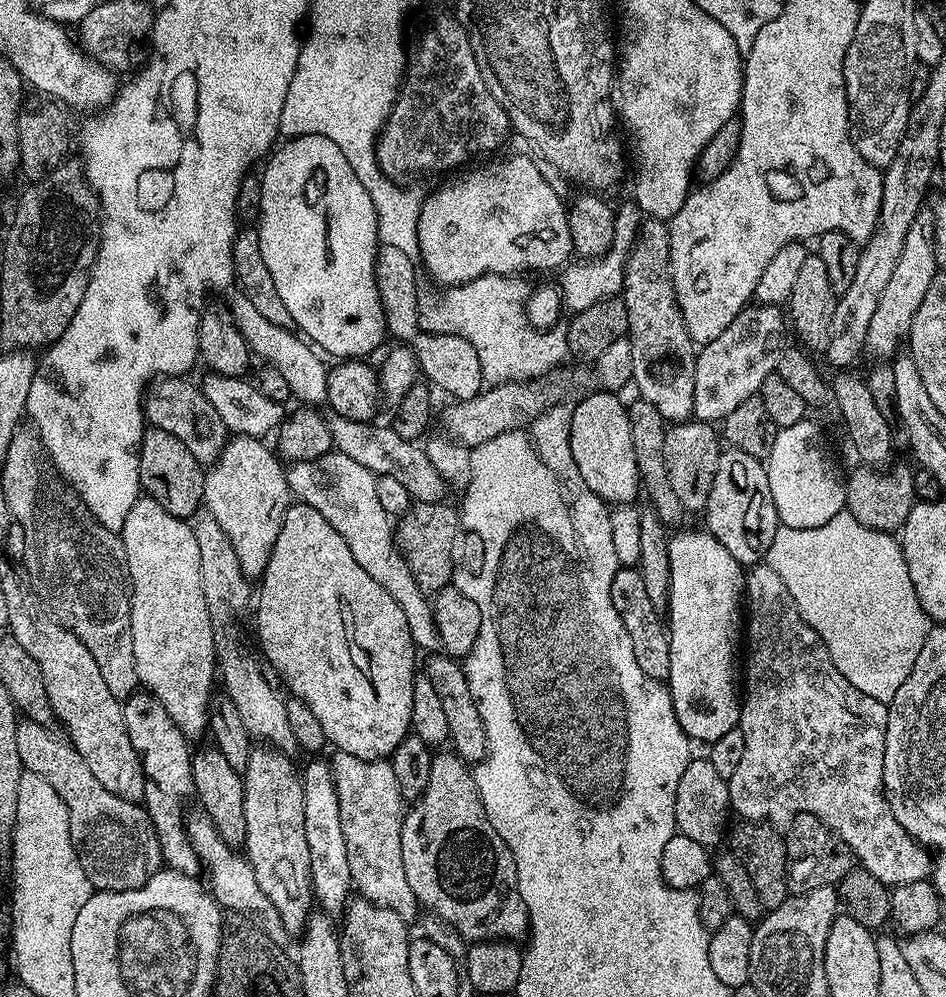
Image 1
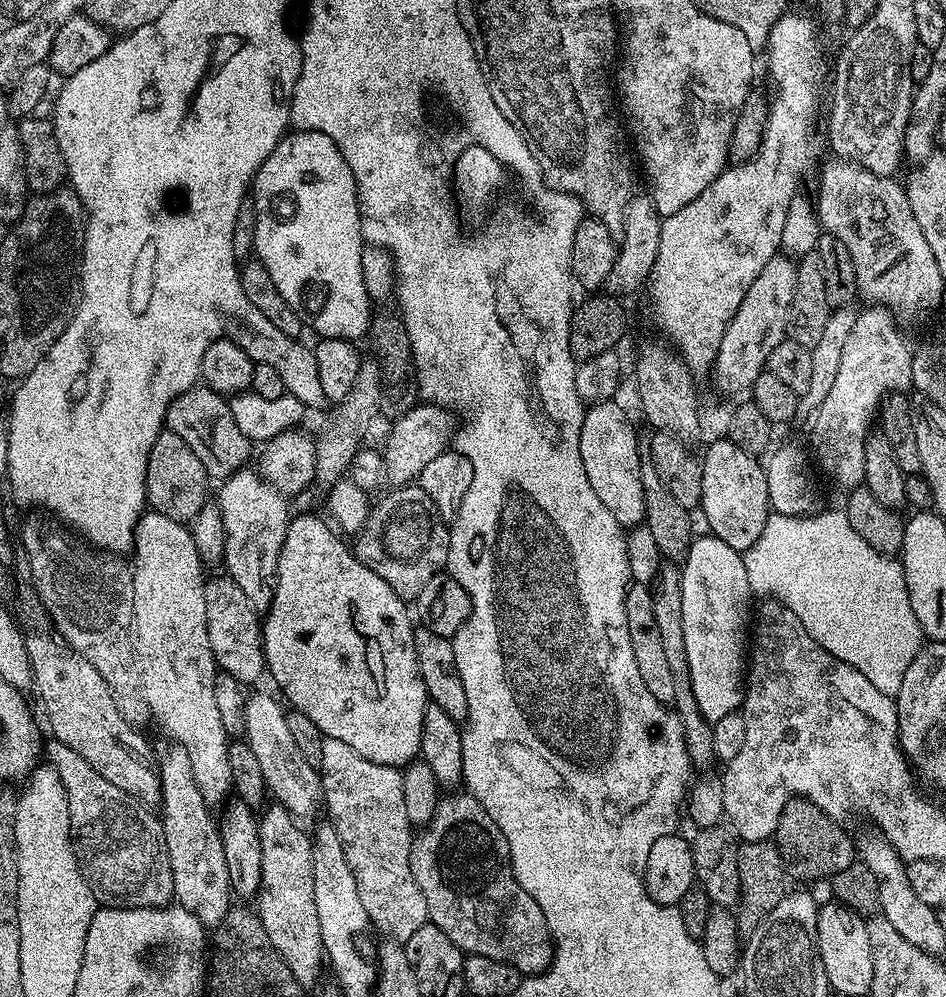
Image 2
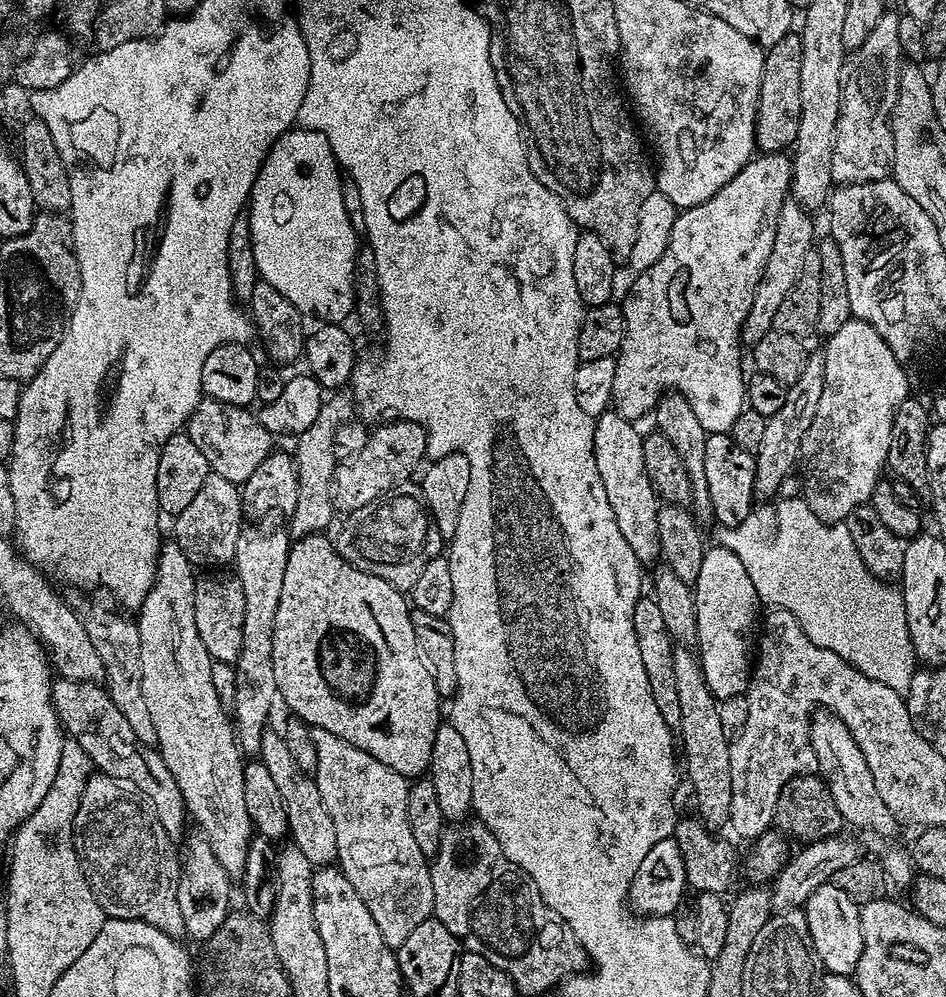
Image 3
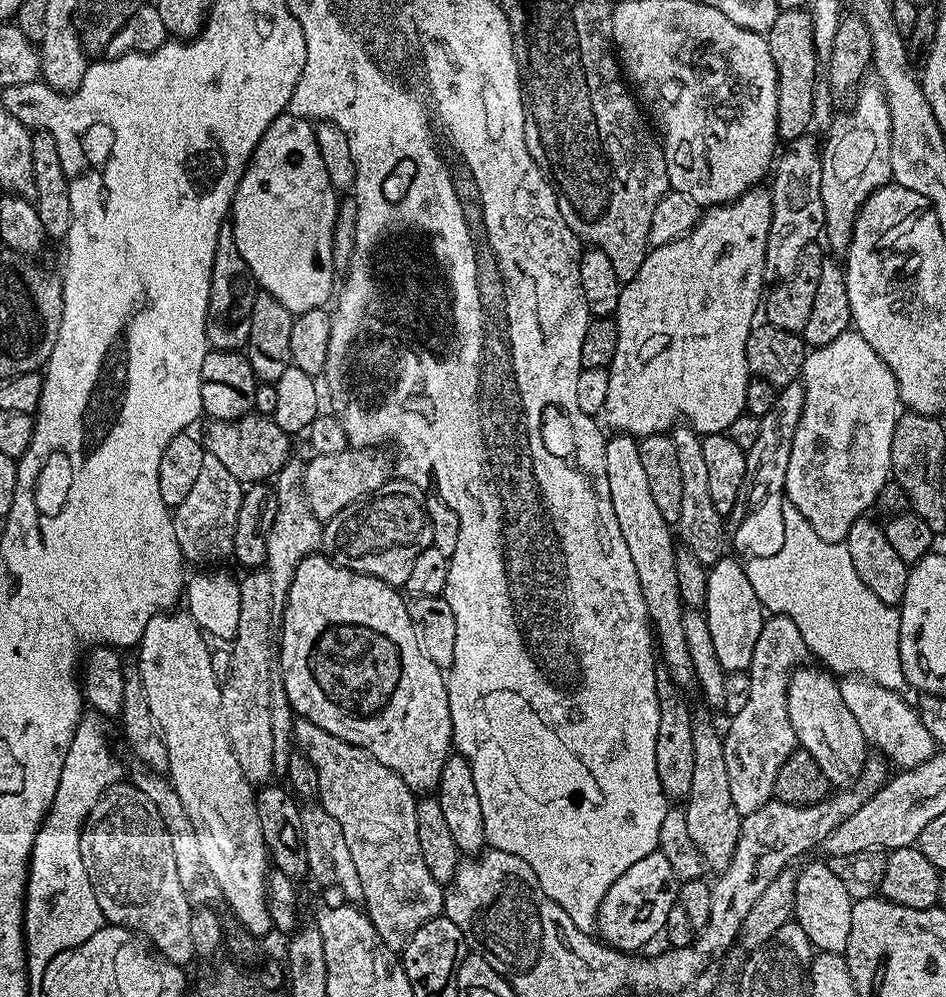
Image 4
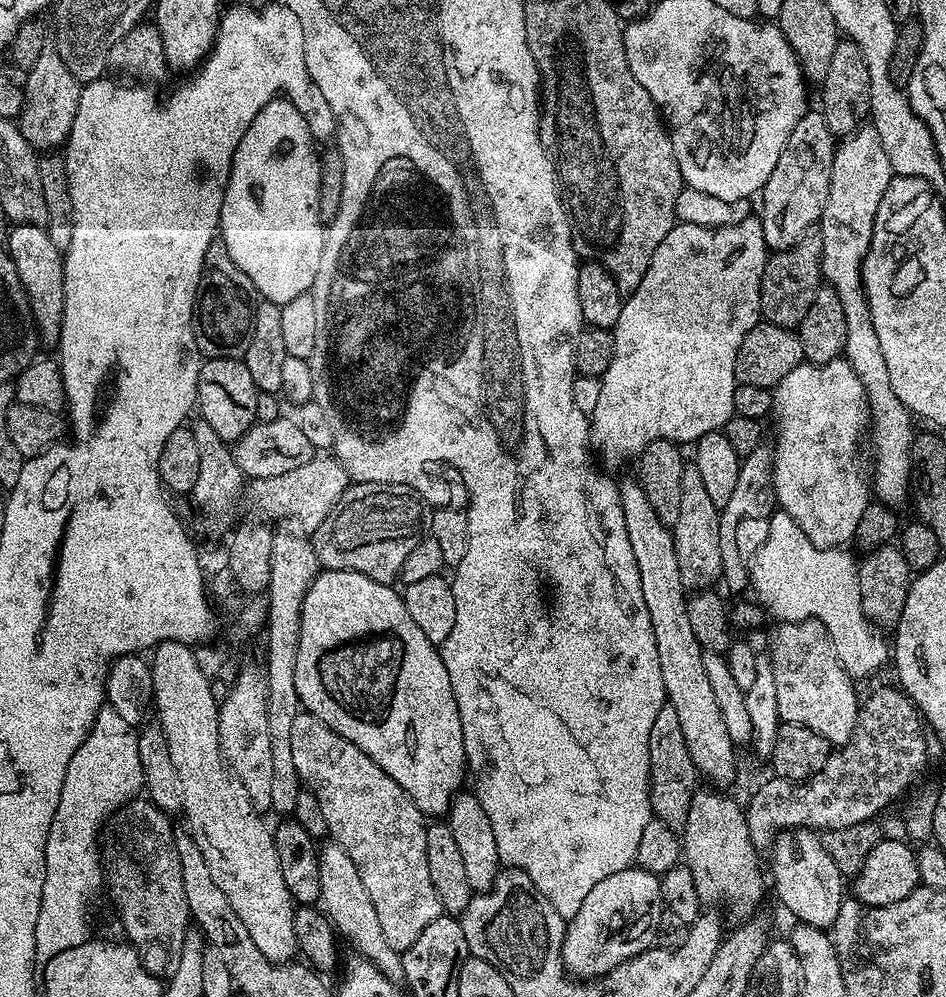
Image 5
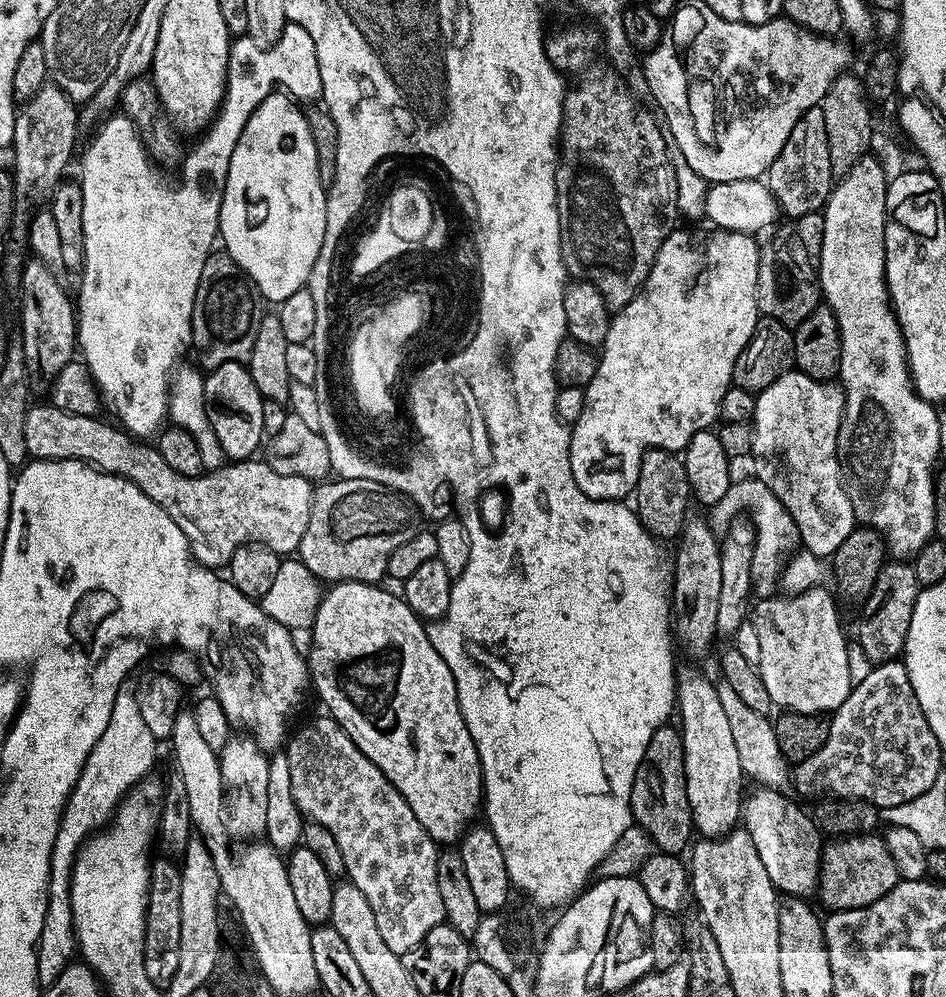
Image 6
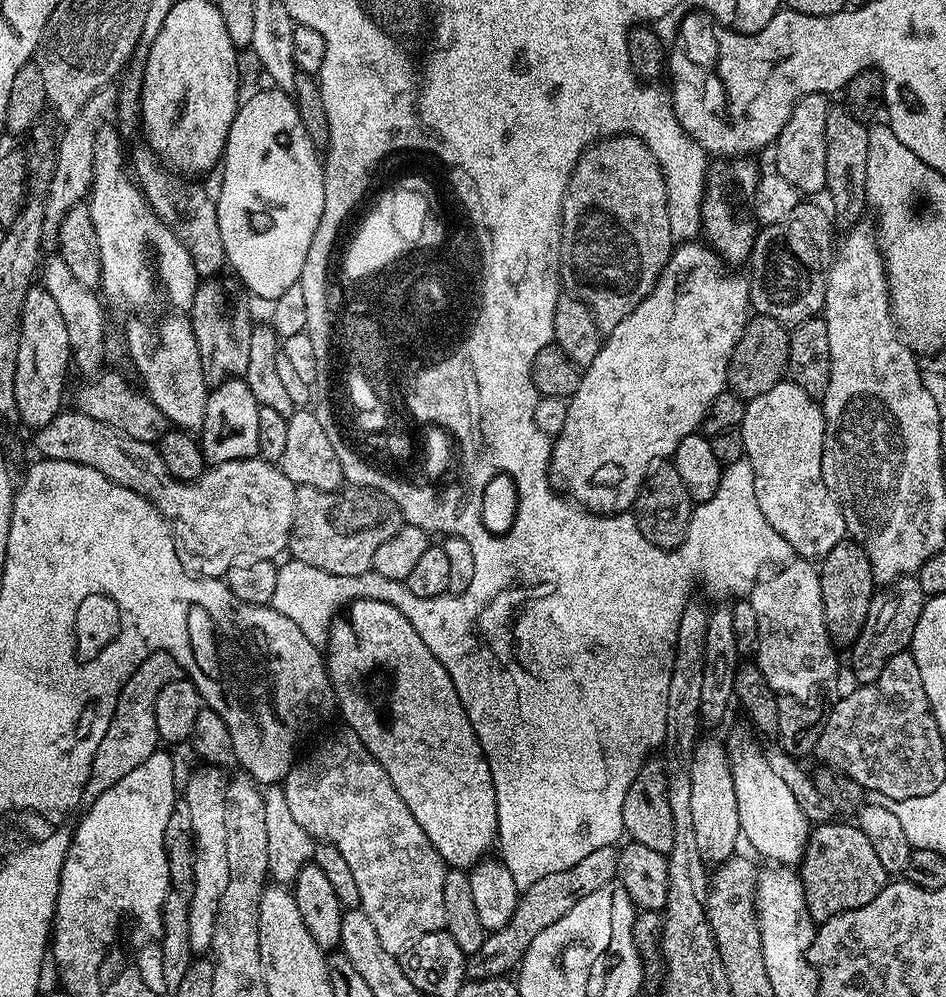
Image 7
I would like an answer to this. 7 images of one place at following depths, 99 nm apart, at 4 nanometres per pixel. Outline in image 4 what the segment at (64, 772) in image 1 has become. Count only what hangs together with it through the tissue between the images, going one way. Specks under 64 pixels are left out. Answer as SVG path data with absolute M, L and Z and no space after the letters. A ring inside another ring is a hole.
M121 782L106 789L94 810L90 810L84 821L84 829L80 832L80 849L90 886L94 886L94 898L98 898L98 906L102 906L102 914L108 924L129 928L143 938L146 930L164 936L162 928L180 928L176 922L190 922L194 906L186 898L182 882L178 882L170 834L166 834L158 806L154 806L154 802L150 802L150 798L146 798L146 794L130 782Z

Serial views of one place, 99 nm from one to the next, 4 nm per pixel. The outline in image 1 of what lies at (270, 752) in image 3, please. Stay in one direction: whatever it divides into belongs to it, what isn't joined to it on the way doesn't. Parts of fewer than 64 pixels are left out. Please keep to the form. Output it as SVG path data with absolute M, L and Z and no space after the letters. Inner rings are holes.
M200 514L192 524L192 533L198 541L198 562L200 563L200 581L202 594L206 598L206 606L210 610L210 622L214 630L216 643L216 663L219 675L224 676L223 695L238 706L238 715L242 718L242 726L251 734L253 741L267 742L279 752L289 754L297 751L294 734L290 730L290 721L286 719L285 697L266 682L261 672L261 661L257 653L247 648L240 641L236 622L244 611L249 611L254 600L254 584L245 576L234 548L230 546L230 538L226 538L226 530L218 526L214 517Z

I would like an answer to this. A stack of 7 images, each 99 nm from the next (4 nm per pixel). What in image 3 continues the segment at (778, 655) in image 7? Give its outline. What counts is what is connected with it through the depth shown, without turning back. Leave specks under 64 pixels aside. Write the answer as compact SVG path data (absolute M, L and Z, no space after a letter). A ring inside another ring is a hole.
M816 710L811 713L808 747L811 755L816 755L815 771L830 790L834 806L838 806L838 814L842 814L845 825L849 829L861 828L864 832L873 832L876 836L890 839L898 827L898 821L886 802L878 798L874 774L870 774L870 766L866 766L866 758L862 758L858 742L854 742L854 734L850 734L846 724L837 718L835 712Z

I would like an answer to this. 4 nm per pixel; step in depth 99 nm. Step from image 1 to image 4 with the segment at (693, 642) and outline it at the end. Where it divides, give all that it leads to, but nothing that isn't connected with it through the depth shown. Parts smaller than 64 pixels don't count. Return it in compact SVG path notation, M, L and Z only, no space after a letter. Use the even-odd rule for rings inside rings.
M725 558L708 568L706 602L702 611L708 619L710 638L725 673L747 672L758 634L762 634L766 609L758 594L754 594L754 586L750 586L750 578L741 561Z

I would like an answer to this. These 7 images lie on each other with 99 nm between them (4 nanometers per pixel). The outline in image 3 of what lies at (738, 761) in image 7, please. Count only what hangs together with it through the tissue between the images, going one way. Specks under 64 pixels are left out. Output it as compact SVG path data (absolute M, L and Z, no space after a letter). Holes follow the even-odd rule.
M829 882L818 886L818 890L810 894L803 909L806 914L806 926L810 926L810 938L814 942L814 950L820 959L821 969L825 973L852 976L858 966L858 958L862 958L860 905L855 904L844 891L838 890L836 884Z

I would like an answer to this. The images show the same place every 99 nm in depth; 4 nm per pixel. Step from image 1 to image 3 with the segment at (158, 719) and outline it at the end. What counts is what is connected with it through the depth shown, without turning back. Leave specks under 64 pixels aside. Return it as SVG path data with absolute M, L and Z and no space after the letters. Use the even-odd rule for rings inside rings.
M196 830L185 835L182 841L182 859L180 862L180 881L178 882L178 906L182 909L182 922L184 931L197 942L203 942L222 926L230 911L228 899L232 896L233 877L214 858L214 852L210 850L210 842L204 837L204 833Z

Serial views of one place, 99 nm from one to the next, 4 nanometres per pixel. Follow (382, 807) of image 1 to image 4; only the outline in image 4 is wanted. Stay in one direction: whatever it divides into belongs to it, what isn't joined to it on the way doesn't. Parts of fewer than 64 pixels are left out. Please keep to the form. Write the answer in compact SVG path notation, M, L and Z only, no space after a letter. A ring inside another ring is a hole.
M297 719L292 734L295 747L308 756L310 762L314 762L314 770L318 770L319 804L338 821L338 826L342 826L342 835L346 837L346 846L350 846L350 855L354 857L354 867L358 870L358 882L362 882L364 911L370 922L374 922L378 938L382 938L386 946L402 950L410 938L414 938L418 926L426 926L426 922L444 911L445 889L430 875L430 870L426 870L418 846L417 793L412 792L394 770L382 766L378 758L350 742L342 742L342 738L334 738L334 734L326 734L326 730L314 726L314 722Z

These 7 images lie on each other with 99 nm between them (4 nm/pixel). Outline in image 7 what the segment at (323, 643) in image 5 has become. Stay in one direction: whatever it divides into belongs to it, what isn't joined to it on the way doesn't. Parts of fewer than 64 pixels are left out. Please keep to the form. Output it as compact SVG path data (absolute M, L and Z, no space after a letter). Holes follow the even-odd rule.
M381 600L352 601L346 611L332 621L326 663L339 715L344 715L356 739L362 741L382 770L386 770L390 782L394 782L394 790L398 790L418 826L426 830L426 838L430 838L445 865L467 870L485 859L497 843L498 814L490 766L454 690L450 669L430 654L430 646L418 638L418 630L410 626L410 618Z

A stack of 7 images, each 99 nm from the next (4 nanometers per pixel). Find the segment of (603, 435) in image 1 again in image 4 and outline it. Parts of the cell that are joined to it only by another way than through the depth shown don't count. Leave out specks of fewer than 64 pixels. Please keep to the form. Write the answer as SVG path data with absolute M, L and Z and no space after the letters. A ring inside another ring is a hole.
M612 434L607 437L606 478L610 481L610 506L614 506L614 518L618 518L618 527L622 529L622 538L630 550L634 570L638 573L638 586L642 586L642 598L646 602L663 667L668 669L670 678L674 678L681 690L688 690L688 687L696 684L696 675L682 627L686 605L680 601L678 590L678 546L674 541L673 525L662 518L650 494L650 481L646 478L646 469L642 467L637 437L627 434Z

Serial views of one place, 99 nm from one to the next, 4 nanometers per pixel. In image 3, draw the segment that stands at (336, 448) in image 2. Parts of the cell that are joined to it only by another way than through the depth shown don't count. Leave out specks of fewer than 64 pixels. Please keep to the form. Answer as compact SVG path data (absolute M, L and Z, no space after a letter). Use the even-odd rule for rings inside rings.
M336 390L325 399L320 407L314 426L301 436L295 437L294 459L298 470L298 506L292 508L290 532L293 537L314 536L327 533L332 524L334 501L332 498L332 476L336 473L338 457L334 442L335 432L342 424L347 424L354 416L354 401L347 391Z

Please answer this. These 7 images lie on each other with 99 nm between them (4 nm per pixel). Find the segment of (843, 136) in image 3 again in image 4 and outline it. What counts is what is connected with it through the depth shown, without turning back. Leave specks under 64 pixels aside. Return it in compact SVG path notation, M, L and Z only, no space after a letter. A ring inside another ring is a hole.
M865 82L860 85L852 102L852 109L841 116L839 113L827 129L828 141L823 141L820 157L824 203L823 235L826 240L828 236L828 244L834 251L844 253L852 247L854 222L866 198L870 198L870 194L874 194L892 180L892 127L890 106L886 102L884 89L879 83Z

